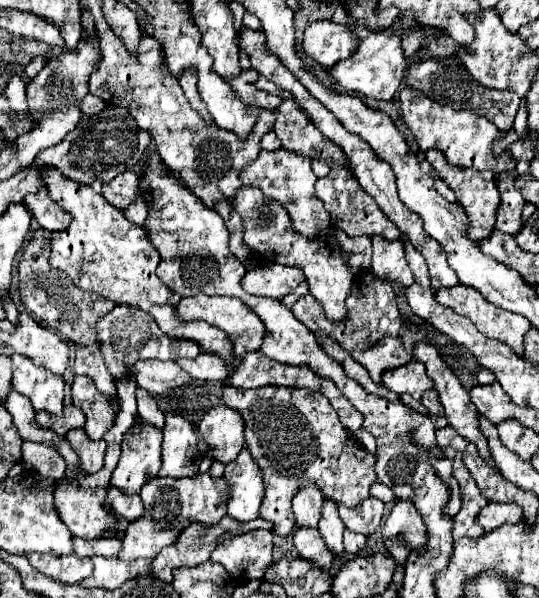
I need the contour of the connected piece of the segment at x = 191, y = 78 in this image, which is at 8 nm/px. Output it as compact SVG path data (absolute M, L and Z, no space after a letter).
M185 68L179 76L177 76L177 82L179 86L183 88L187 100L191 102L191 108L209 124L213 124L213 118L209 116L209 110L205 110L205 104L199 96L199 90L197 90L197 68Z

